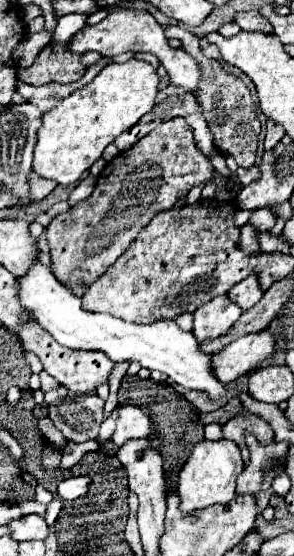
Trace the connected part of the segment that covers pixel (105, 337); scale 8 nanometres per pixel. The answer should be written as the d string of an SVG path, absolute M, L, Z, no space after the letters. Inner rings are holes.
M34 263L18 283L18 299L24 309L32 311L40 325L64 347L78 351L102 351L112 361L138 361L146 369L166 373L172 381L186 389L200 389L212 399L220 399L226 387L214 377L210 367L210 355L198 349L198 341L192 333L182 331L174 321L156 321L150 325L136 325L120 321L106 313L88 313L80 305L80 299L72 295L54 275L42 265Z

